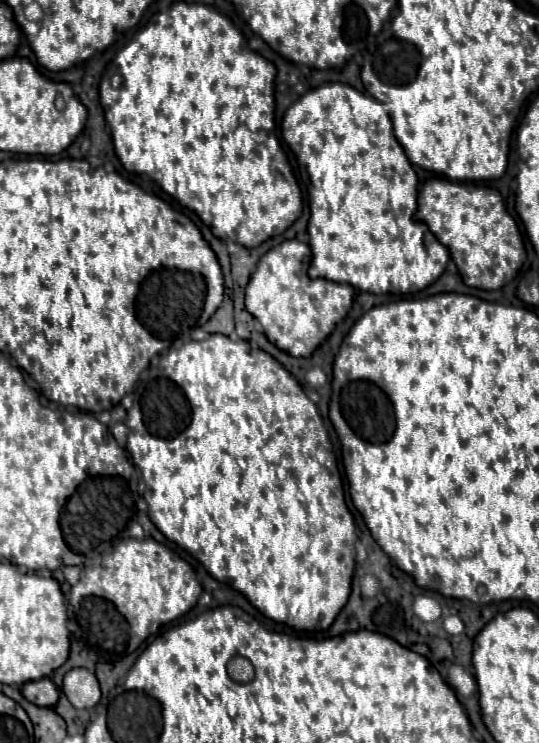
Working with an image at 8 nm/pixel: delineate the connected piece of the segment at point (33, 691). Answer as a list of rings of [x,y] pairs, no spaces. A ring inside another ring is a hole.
[[[41,678],[41,680],[35,680],[35,682],[27,682],[19,690],[21,690],[23,698],[27,698],[35,706],[53,708],[57,704],[57,698],[59,698],[59,690],[51,682],[51,678]]]

